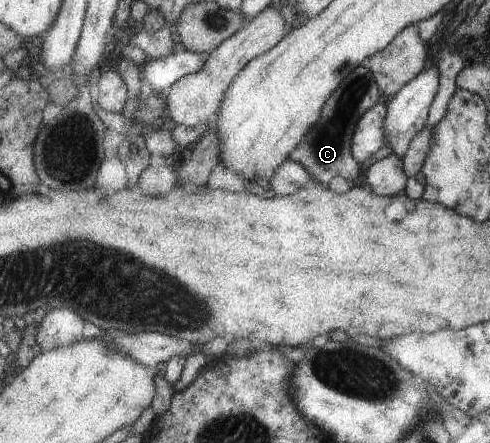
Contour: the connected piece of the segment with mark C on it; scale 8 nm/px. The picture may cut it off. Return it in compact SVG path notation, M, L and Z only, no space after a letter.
M358 66L343 82L338 86L338 90L327 100L323 107L322 120L318 126L308 135L308 138L292 153L290 160L303 163L303 166L316 178L315 182L325 186L335 178L342 176L351 182L359 176L361 172L361 162L352 153L352 138L357 128L357 123L361 120L364 112L375 106L381 98L382 90L378 85L374 73L370 68Z

